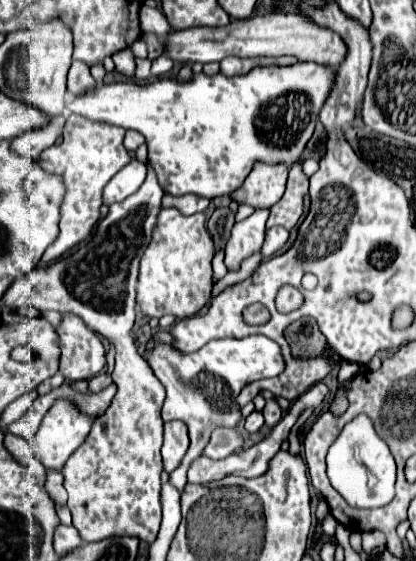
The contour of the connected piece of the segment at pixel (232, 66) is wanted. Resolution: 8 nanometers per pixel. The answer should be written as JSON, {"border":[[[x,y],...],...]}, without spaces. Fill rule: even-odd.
{"border":[[[224,58],[220,62],[222,74],[244,74],[258,64],[284,64],[284,58]]]}

